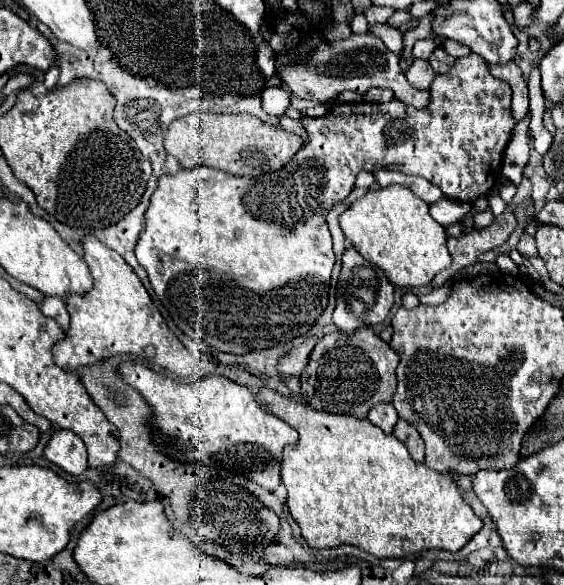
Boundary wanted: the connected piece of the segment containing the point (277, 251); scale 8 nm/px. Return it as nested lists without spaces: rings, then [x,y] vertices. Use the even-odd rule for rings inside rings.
[[[471,53],[469,57],[457,59],[449,73],[435,77],[435,81],[431,83],[431,105],[429,105],[429,109],[413,109],[413,107],[401,103],[399,99],[391,99],[389,103],[343,103],[343,105],[335,105],[335,111],[329,111],[321,119],[307,117],[303,121],[303,125],[309,133],[309,143],[303,145],[301,151],[293,157],[293,161],[289,161],[289,165],[285,165],[285,169],[281,169],[281,171],[249,179],[249,177],[233,177],[229,173],[207,169],[207,167],[201,165],[201,167],[191,169],[191,171],[179,169],[175,175],[159,177],[159,185],[157,185],[155,193],[151,195],[151,203],[149,203],[147,213],[145,213],[145,219],[147,219],[145,231],[141,233],[141,237],[137,241],[137,247],[135,247],[137,261],[147,271],[149,281],[155,289],[155,295],[161,299],[161,303],[171,313],[177,327],[187,337],[201,339],[201,341],[209,343],[211,347],[215,347],[219,351],[227,351],[227,353],[235,353],[235,355],[245,355],[245,353],[255,351],[255,349],[269,349],[269,347],[285,345],[287,341],[291,341],[295,337],[301,337],[307,331],[311,331],[311,327],[315,325],[315,321],[321,317],[321,313],[327,307],[329,281],[331,281],[331,271],[333,271],[333,265],[335,265],[335,255],[333,255],[333,241],[331,241],[331,233],[327,231],[325,215],[329,213],[329,209],[337,201],[341,201],[343,197],[349,195],[349,191],[353,189],[353,183],[355,183],[355,175],[361,169],[365,169],[369,173],[373,173],[377,169],[393,169],[393,171],[399,171],[399,173],[405,173],[405,175],[425,177],[427,181],[437,185],[447,197],[463,201],[463,203],[473,203],[475,199],[485,197],[493,191],[493,187],[499,179],[503,151],[505,151],[505,145],[511,139],[511,131],[513,131],[515,123],[517,121],[511,113],[511,89],[509,89],[509,85],[505,81],[495,79],[489,73],[489,65],[487,65],[487,61],[483,61],[483,57],[477,57],[475,53]]]

